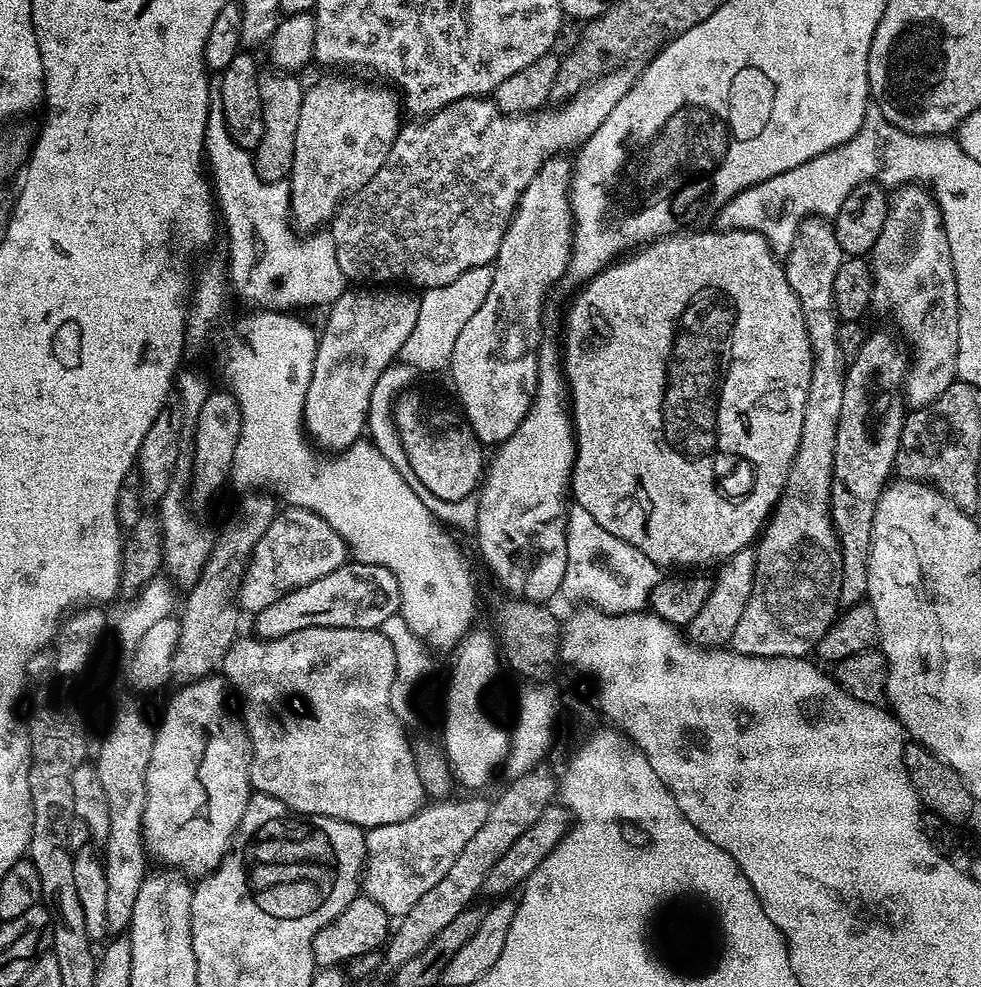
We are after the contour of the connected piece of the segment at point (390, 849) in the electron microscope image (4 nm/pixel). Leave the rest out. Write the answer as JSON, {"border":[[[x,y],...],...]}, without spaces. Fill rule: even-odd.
{"border":[[[480,794],[473,796],[476,796],[473,800],[460,800],[457,804],[457,800],[452,798],[432,802],[410,818],[406,818],[406,822],[394,822],[390,826],[367,829],[364,841],[368,859],[362,877],[363,895],[378,902],[378,906],[382,906],[382,910],[386,910],[389,917],[399,918],[406,915],[410,906],[414,906],[414,902],[418,902],[418,898],[422,898],[422,894],[426,894],[426,890],[431,890],[442,879],[442,874],[446,874],[446,870],[454,866],[454,858],[462,854],[462,846],[466,846],[466,842],[474,838],[474,833],[482,826],[482,822],[486,822],[489,801],[484,801]]]}

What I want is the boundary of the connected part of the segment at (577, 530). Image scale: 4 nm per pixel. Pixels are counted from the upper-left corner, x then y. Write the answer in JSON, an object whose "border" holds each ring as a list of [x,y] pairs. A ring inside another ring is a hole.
{"border":[[[573,503],[566,512],[566,574],[562,578],[563,595],[573,596],[585,605],[604,612],[639,612],[647,609],[654,586],[662,579],[660,565],[650,562],[642,550],[614,538],[602,530],[590,513]]]}

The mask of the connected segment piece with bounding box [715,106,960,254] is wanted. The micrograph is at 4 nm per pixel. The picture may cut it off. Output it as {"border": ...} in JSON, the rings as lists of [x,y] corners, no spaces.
{"border":[[[869,107],[854,138],[802,162],[802,166],[794,166],[766,182],[734,194],[734,198],[715,209],[715,227],[721,232],[757,232],[766,238],[773,253],[787,253],[800,223],[808,217],[835,218],[838,210],[842,210],[842,202],[850,198],[854,186],[876,182],[881,178],[885,181],[897,180],[895,183],[900,186],[917,183],[916,160],[932,160],[932,144],[948,144],[948,152],[960,149],[951,135],[915,136],[886,122],[877,108]]]}

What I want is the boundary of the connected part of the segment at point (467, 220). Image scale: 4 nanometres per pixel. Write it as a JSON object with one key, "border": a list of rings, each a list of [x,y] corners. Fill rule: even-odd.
{"border":[[[628,66],[614,68],[570,99],[522,116],[506,116],[491,99],[467,96],[419,122],[412,122],[416,124],[405,123],[378,174],[353,192],[330,221],[330,235],[344,277],[349,281],[373,280],[376,286],[383,285],[380,284],[383,280],[408,279],[423,290],[446,286],[446,282],[454,282],[458,274],[474,266],[492,264],[508,221],[534,174],[538,174],[547,160],[563,153],[563,148],[577,145],[594,134],[606,122],[610,110],[622,102],[636,78],[637,73]]]}

